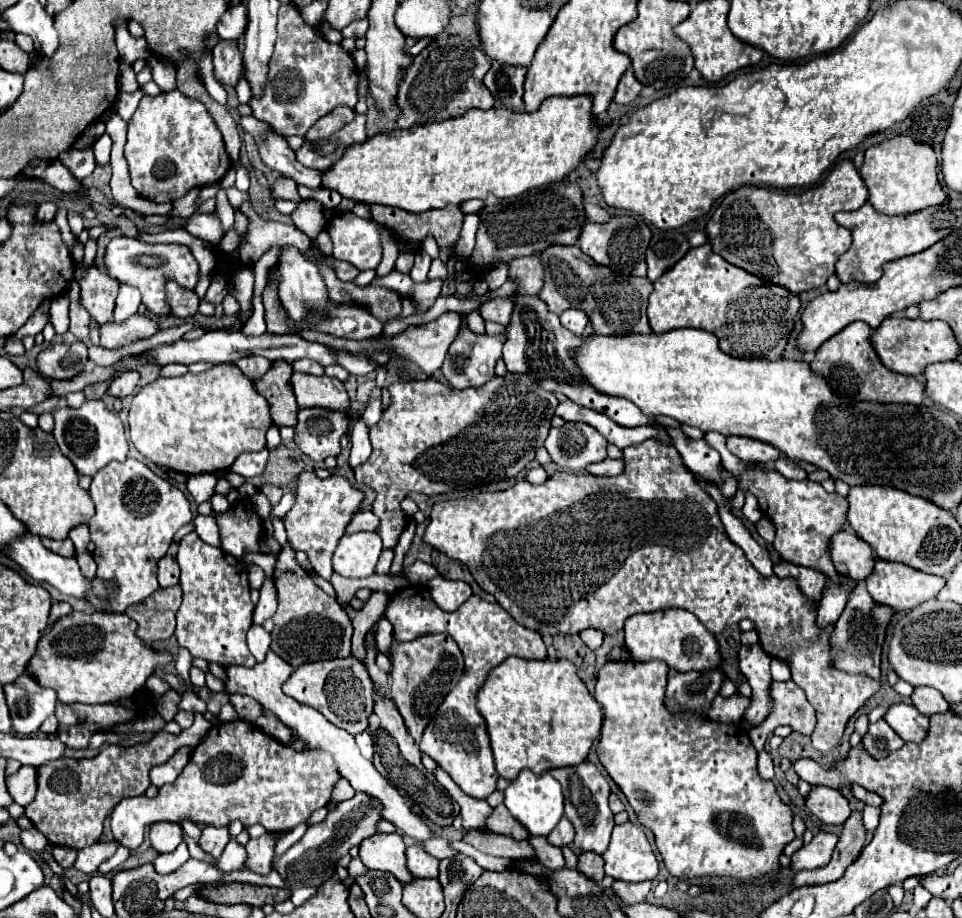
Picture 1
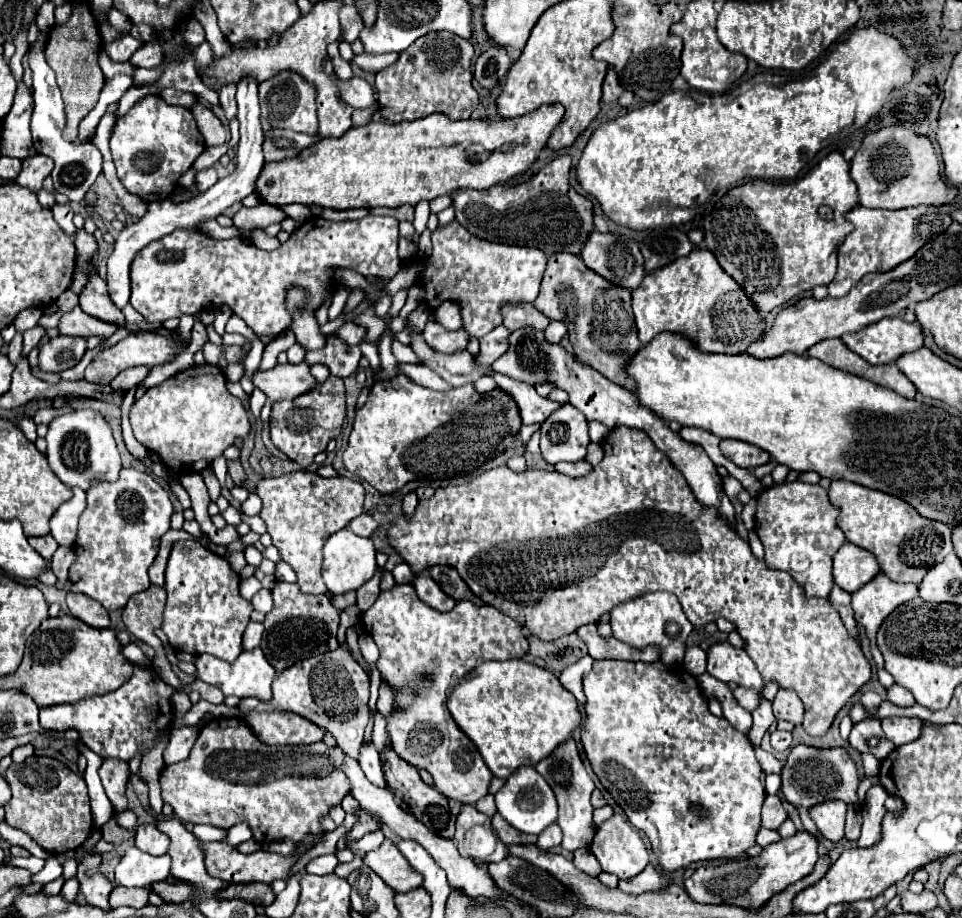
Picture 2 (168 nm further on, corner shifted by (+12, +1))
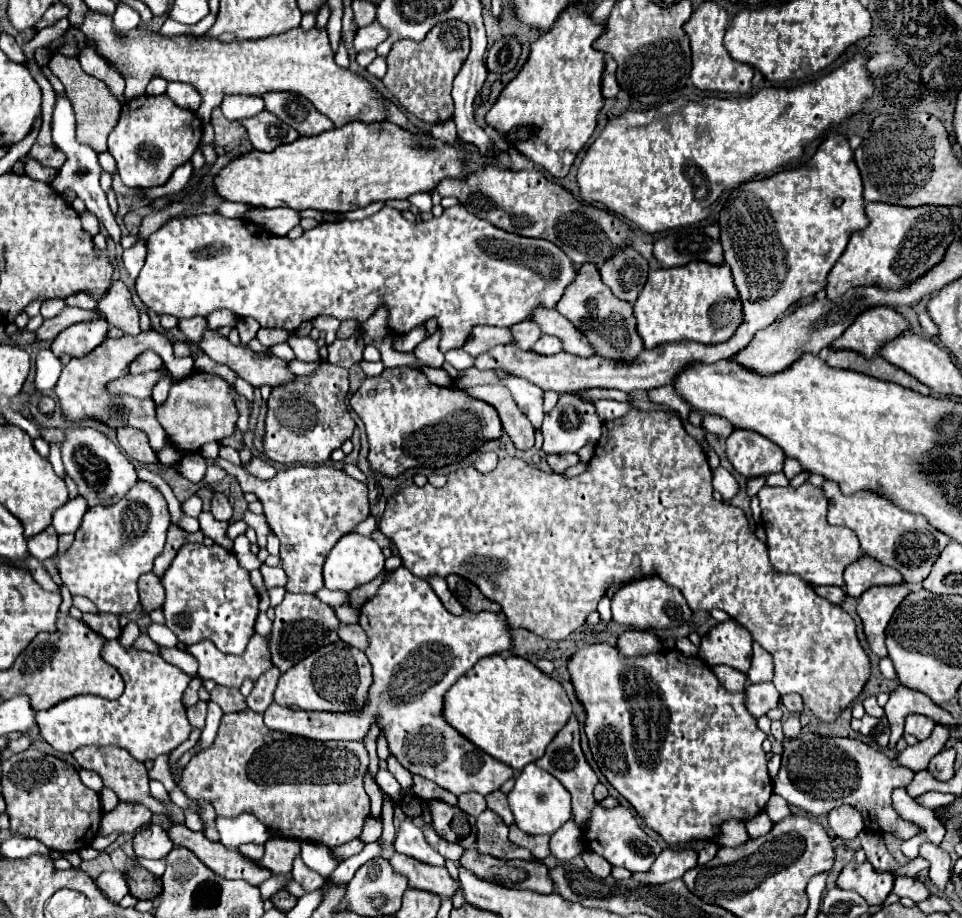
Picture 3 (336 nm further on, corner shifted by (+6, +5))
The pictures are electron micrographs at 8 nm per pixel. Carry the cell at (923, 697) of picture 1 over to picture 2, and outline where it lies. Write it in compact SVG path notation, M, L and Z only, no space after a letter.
M894 684L894 686L888 688L886 700L892 702L892 704L896 704L896 706L902 706L902 708L908 708L908 706L914 706L914 704L916 704L914 696L912 696L906 688L902 688L902 686L898 686L898 684Z

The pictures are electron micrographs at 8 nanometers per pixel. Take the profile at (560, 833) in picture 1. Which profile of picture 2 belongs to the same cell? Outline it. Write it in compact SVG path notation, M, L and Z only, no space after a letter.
M550 824L540 836L538 836L538 848L542 848L542 850L550 850L550 848L556 848L556 846L560 846L560 842L562 842L562 830L560 830L560 826L558 824Z

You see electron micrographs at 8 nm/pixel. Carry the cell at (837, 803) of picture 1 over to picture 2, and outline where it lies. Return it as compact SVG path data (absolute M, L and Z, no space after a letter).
M830 800L810 808L810 816L820 828L822 836L830 842L838 842L844 838L844 816L848 806L838 800Z

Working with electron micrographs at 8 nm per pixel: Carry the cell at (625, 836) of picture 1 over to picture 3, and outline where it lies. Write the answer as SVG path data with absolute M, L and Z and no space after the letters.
M600 804L592 810L590 824L586 828L586 844L592 852L604 856L612 866L628 868L630 872L648 872L648 868L654 864L654 860L660 856L662 848L656 840L646 836L642 828L638 826L632 812L624 806L616 806L612 810L604 810Z

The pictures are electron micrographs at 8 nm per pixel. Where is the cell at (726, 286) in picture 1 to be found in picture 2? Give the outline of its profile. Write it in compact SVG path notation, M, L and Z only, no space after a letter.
M694 248L690 256L682 260L674 260L674 264L668 264L666 268L660 268L658 272L650 272L644 276L642 284L632 292L632 310L636 318L638 338L646 346L656 334L660 332L672 332L688 338L698 350L710 352L710 354L742 354L750 344L754 344L764 334L764 320L756 312L756 306L748 300L744 290L730 280L726 272L722 272L718 260L710 256L708 250Z

